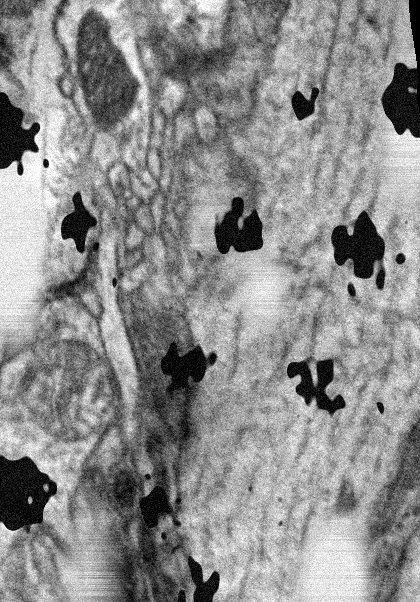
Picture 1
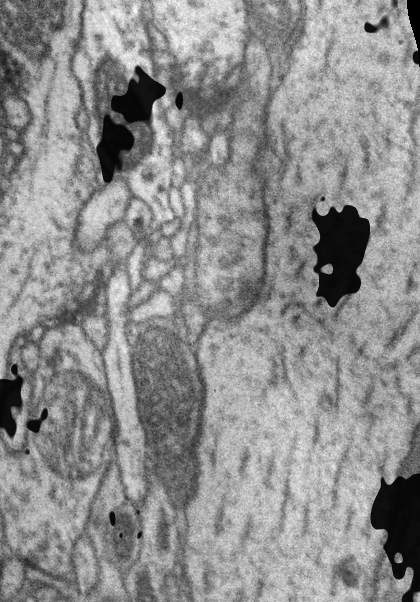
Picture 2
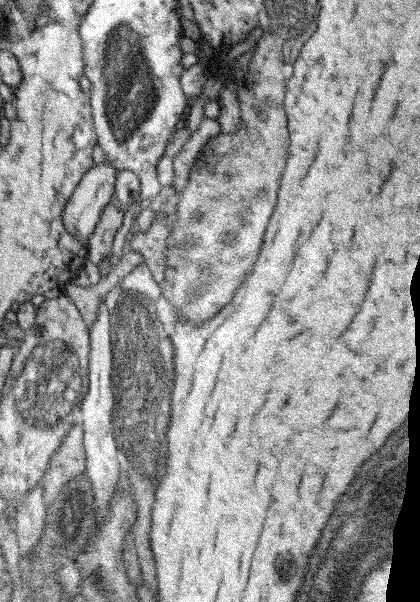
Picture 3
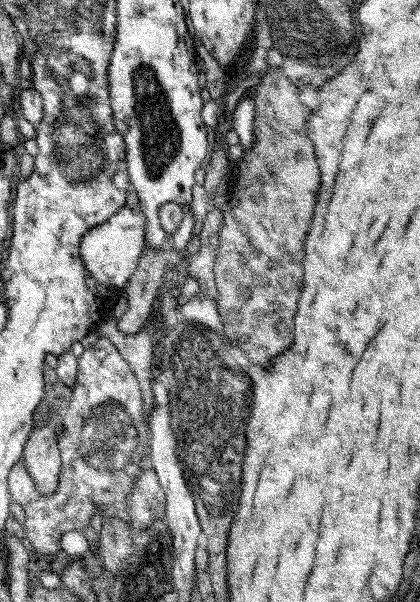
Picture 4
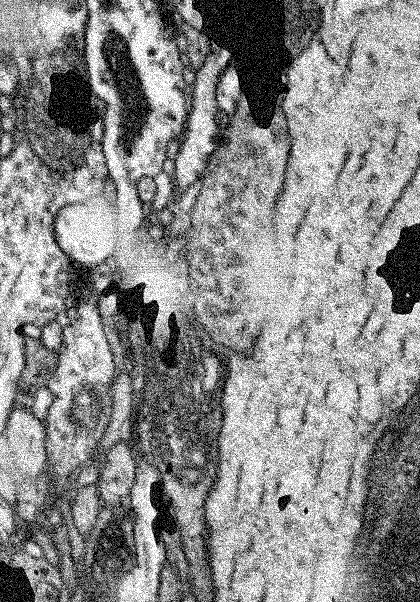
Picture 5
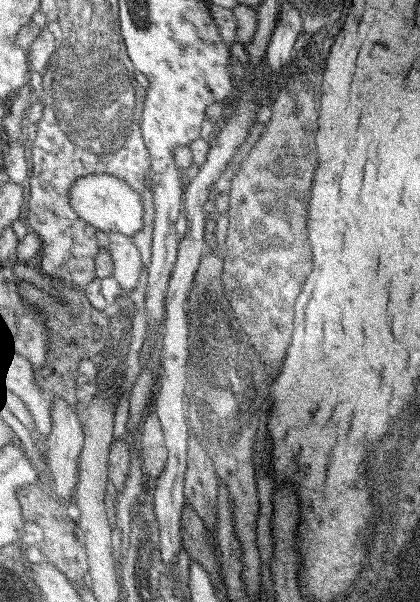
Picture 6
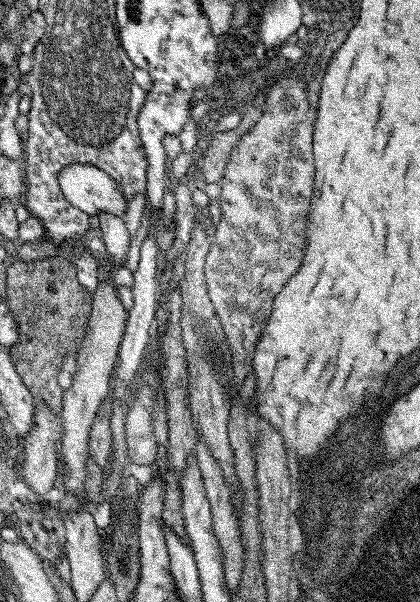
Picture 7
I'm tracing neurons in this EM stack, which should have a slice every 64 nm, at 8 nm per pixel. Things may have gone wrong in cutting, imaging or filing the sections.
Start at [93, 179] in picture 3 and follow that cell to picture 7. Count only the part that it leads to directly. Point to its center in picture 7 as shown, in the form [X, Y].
[87, 187]

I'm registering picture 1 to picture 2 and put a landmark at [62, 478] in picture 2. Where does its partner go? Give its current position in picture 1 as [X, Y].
[57, 436]

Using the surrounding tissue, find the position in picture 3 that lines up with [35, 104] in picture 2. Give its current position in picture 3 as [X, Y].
[34, 67]

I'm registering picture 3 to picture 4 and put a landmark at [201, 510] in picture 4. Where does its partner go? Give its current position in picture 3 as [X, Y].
[128, 473]

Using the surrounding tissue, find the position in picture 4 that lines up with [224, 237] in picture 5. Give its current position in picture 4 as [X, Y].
[249, 261]

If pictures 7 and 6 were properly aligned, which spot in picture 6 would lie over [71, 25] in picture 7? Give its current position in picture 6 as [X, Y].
[77, 35]

